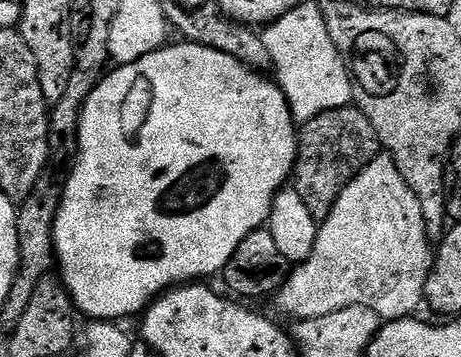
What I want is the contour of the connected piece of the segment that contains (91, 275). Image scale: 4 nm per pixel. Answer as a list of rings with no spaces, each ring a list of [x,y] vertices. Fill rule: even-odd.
[[[171,43],[135,62],[112,68],[83,105],[77,152],[67,174],[67,186],[55,220],[55,255],[57,269],[60,269],[58,272],[67,292],[71,294],[71,300],[74,301],[76,310],[82,316],[84,313],[87,319],[122,322],[122,317],[142,314],[156,298],[166,294],[172,287],[198,282],[195,281],[198,277],[222,274],[233,251],[237,251],[241,239],[245,239],[245,235],[249,235],[254,229],[266,226],[275,196],[292,176],[295,153],[299,150],[297,122],[291,116],[289,103],[278,84],[260,70],[251,69],[245,63],[233,59],[233,55],[225,55],[204,45],[179,44],[183,45]]]

